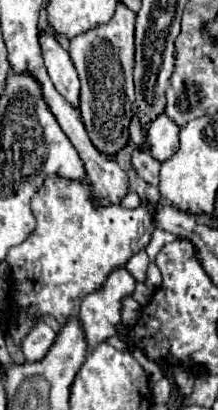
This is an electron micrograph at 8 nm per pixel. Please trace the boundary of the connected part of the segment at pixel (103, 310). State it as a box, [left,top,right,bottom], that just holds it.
[78,267,135,349]

